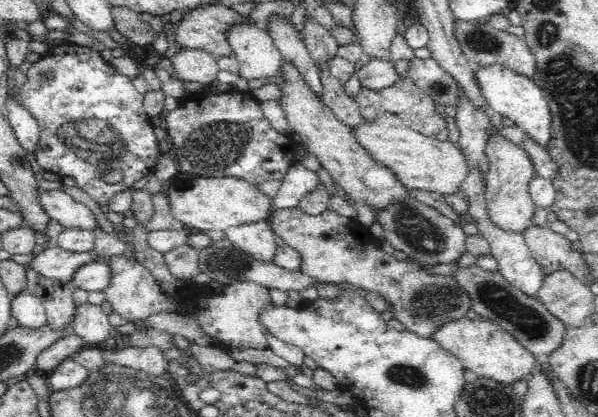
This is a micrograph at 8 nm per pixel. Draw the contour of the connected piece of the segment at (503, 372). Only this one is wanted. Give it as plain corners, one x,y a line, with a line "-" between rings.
462,317
461,320
442,325
431,339
456,356
465,370
496,380
500,384
513,385
518,379
528,379
534,371
535,355
492,320

